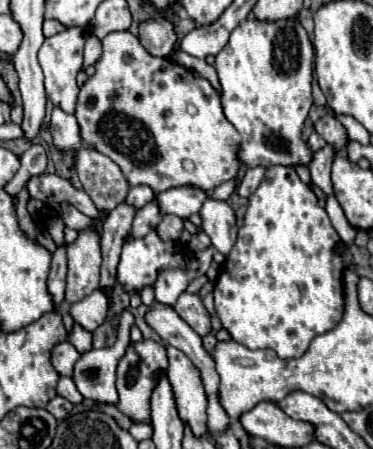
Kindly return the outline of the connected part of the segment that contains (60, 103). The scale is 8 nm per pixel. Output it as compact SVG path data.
M70 27L54 37L48 37L38 53L38 61L44 71L46 95L56 107L60 107L66 113L74 113L74 107L76 107L76 95L78 95L76 75L82 69L82 49L84 49L86 37L88 37L88 27Z

